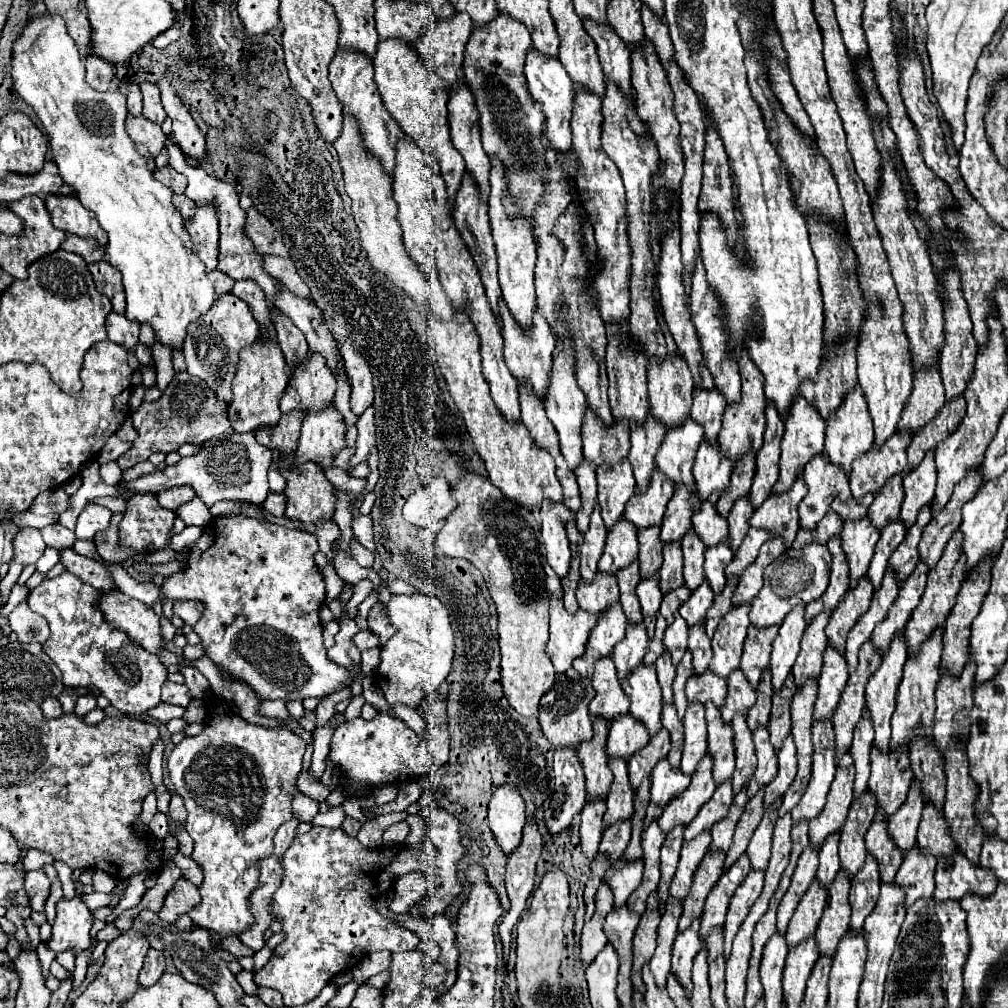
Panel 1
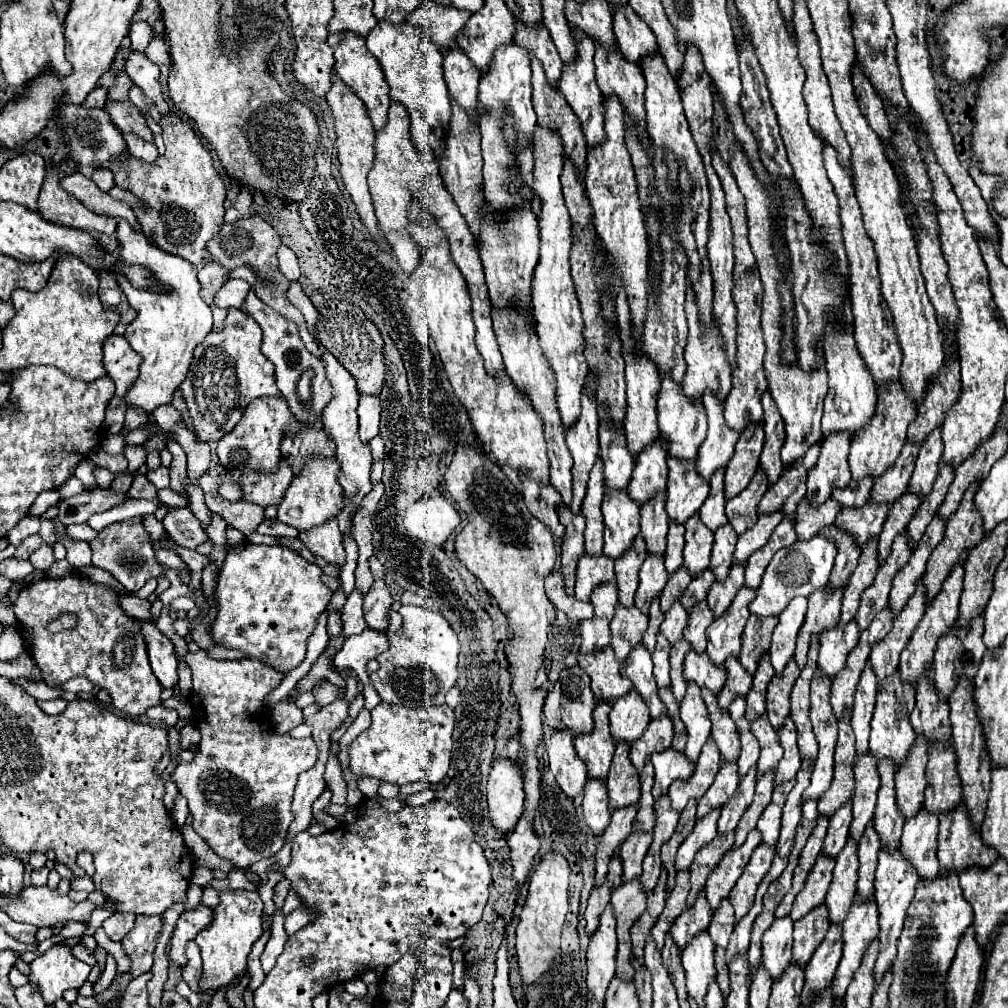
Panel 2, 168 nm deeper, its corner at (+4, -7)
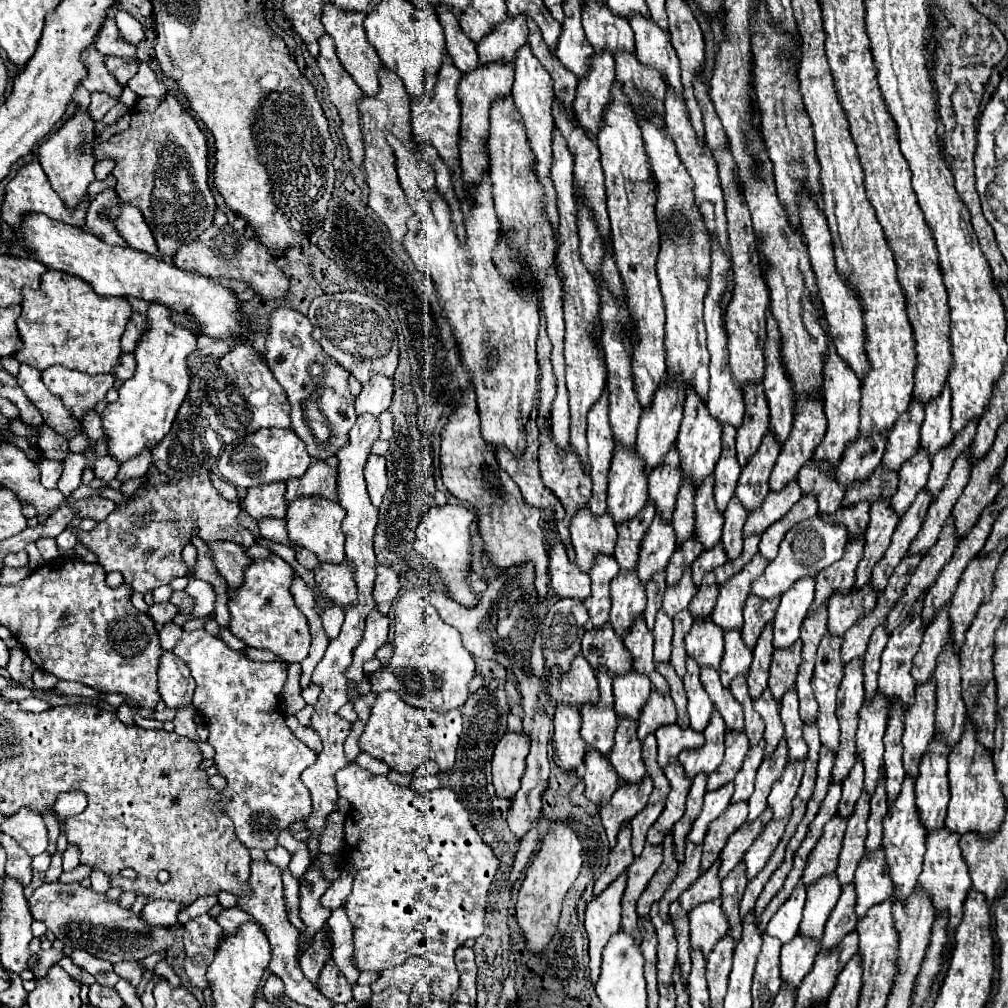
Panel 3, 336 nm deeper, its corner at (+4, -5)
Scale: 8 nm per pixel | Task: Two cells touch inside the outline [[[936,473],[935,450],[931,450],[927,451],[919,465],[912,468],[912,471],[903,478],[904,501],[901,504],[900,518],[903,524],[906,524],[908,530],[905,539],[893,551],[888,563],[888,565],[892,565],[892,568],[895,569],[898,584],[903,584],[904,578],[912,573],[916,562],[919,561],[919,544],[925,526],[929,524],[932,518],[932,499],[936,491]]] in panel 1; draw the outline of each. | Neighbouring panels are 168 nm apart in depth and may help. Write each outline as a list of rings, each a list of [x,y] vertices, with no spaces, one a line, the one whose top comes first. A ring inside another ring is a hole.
[[[935,450],[927,451],[919,465],[903,478],[904,501],[900,518],[907,528],[914,525],[919,510],[932,501],[936,491]]]
[[[932,501],[923,505],[919,510],[918,517],[914,525],[907,530],[907,535],[903,542],[891,554],[888,565],[896,572],[896,581],[903,584],[904,578],[915,569],[916,562],[919,561],[919,544],[922,539],[925,526],[929,524],[932,518]]]

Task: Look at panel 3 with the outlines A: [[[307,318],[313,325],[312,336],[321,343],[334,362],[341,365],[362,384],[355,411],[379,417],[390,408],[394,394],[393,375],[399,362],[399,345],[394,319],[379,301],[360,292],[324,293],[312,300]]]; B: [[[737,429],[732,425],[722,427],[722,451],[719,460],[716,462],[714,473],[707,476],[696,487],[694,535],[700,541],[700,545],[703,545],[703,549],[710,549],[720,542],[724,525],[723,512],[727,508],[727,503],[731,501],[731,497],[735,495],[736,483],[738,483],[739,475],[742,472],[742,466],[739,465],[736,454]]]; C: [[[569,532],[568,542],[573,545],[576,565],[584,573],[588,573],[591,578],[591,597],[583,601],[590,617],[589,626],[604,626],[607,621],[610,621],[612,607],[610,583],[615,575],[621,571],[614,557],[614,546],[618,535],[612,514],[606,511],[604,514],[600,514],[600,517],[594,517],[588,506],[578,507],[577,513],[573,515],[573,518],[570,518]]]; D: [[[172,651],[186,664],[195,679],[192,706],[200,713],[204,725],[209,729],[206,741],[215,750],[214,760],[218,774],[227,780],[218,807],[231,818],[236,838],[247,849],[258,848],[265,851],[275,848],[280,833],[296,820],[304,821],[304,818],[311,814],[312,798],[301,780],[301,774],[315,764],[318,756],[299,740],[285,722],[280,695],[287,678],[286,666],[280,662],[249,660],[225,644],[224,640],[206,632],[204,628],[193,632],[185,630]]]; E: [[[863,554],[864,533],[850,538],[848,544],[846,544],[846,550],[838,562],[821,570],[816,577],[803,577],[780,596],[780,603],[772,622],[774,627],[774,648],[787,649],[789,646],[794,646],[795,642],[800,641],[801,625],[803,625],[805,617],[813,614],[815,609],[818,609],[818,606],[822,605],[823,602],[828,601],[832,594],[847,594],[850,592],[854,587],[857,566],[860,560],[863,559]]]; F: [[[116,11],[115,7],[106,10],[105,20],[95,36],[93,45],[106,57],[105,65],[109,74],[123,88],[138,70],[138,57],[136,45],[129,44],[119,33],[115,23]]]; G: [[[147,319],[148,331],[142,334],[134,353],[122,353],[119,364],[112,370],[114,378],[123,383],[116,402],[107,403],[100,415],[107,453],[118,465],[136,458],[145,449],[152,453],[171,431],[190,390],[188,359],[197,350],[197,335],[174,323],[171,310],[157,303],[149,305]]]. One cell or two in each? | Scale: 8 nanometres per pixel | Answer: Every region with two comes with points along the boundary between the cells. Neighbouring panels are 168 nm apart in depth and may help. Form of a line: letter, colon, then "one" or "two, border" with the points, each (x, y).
A: two, border (391, 377), (375, 373), (362, 385)
B: two, border (714, 473), (713, 495), (716, 506), (722, 512)
C: two, border (613, 555), (604, 553), (598, 555), (593, 560), (588, 573)
D: one
E: two, border (815, 577), (813, 600), (807, 611), (808, 614)
F: two, border (106, 57), (112, 55), (129, 60), (135, 58)
G: two, border (134, 353), (134, 373), (130, 378), (123, 381)

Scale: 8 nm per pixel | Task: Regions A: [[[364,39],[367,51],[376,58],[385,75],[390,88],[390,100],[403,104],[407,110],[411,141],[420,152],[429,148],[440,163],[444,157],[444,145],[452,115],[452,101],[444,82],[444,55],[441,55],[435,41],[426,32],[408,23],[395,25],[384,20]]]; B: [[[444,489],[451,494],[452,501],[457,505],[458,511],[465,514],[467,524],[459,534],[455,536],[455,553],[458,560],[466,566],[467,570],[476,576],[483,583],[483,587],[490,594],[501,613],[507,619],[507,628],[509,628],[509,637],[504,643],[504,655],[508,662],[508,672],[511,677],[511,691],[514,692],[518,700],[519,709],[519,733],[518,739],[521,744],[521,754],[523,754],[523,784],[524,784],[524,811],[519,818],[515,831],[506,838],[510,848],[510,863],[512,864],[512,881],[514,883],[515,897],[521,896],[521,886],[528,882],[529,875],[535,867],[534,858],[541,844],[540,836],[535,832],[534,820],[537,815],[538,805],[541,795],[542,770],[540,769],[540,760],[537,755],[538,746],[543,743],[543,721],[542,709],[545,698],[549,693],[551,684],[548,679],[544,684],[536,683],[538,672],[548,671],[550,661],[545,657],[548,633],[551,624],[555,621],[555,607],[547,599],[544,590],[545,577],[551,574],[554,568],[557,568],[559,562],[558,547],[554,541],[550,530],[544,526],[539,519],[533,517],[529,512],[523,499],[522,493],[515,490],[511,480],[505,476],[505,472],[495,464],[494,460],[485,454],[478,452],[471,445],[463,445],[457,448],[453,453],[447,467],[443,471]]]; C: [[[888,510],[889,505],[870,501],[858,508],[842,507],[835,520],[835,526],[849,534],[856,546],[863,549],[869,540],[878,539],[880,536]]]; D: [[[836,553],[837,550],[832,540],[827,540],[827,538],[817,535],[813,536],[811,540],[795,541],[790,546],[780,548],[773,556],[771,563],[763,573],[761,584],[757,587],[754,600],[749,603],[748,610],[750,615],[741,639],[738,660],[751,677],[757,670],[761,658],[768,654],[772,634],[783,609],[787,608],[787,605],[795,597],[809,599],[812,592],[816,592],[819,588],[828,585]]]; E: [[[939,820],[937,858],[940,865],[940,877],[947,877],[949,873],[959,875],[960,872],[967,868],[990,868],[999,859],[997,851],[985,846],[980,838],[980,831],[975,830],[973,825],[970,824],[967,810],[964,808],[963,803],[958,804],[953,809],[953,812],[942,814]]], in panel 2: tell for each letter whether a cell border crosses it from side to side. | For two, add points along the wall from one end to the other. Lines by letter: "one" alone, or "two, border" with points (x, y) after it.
A: one
B: one
C: one
D: two, border (750, 614), (752, 613), (758, 617), (777, 617)
E: one

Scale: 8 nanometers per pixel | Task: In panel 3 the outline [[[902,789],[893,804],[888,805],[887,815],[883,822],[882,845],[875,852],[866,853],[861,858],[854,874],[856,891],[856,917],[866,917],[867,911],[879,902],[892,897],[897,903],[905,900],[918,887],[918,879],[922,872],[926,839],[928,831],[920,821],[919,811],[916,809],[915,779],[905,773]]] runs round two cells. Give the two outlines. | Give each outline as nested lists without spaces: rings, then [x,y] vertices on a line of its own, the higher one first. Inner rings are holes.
[[[905,773],[905,777],[898,798],[894,800],[893,804],[888,805],[887,815],[883,822],[882,846],[892,881],[892,901],[895,903],[910,897],[911,893],[914,893],[915,887],[918,887],[918,879],[922,872],[926,852],[926,839],[929,833],[924,829],[919,811],[916,809],[915,779],[907,773]]]
[[[882,845],[875,852],[866,853],[861,858],[854,874],[854,885],[858,918],[866,917],[867,911],[873,906],[892,897],[892,881]]]

